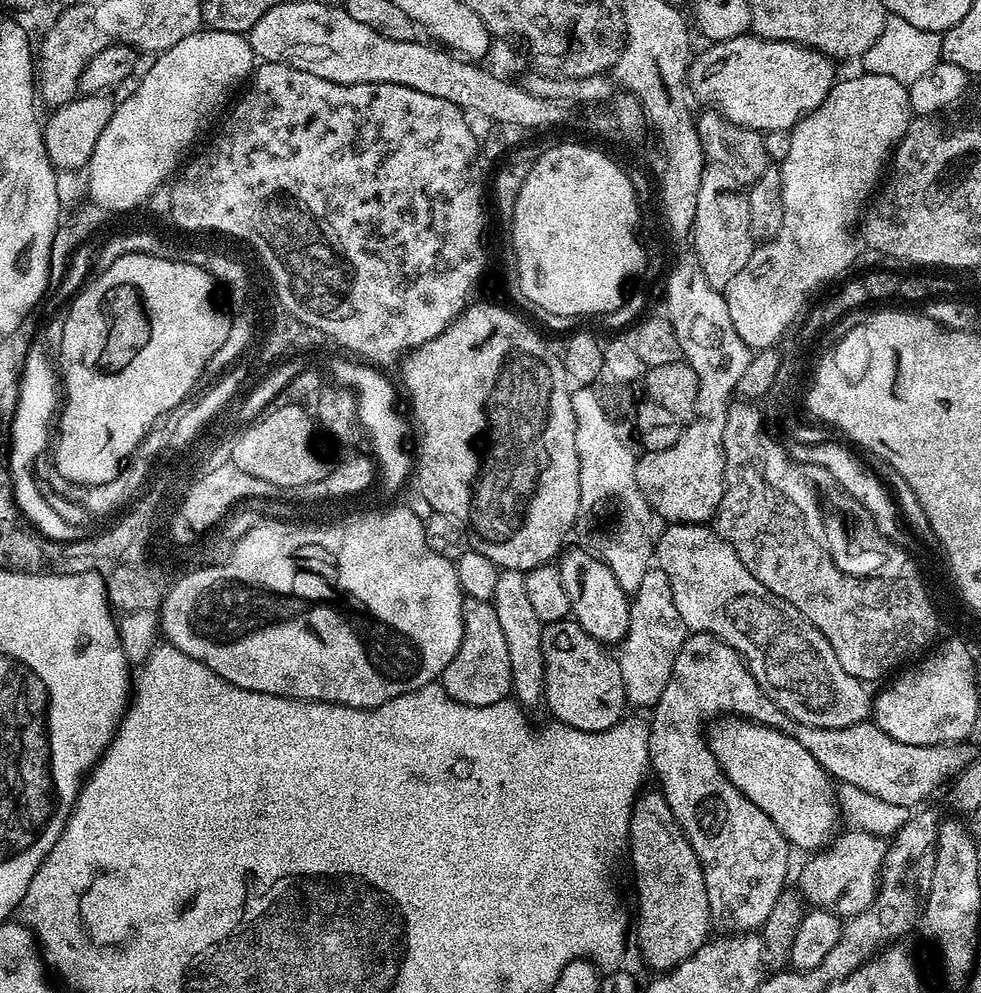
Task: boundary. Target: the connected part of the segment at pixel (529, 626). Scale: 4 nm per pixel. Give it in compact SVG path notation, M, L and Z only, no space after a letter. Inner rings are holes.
M499 571L491 601L505 635L506 646L509 647L513 697L521 707L531 710L536 705L540 706L544 697L544 659L541 656L544 624L531 609L526 595L525 573Z

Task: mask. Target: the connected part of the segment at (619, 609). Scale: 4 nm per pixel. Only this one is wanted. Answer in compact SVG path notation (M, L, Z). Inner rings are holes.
M569 547L558 560L560 581L568 599L571 619L577 620L582 630L586 630L586 634L590 634L601 644L619 645L630 622L629 597L622 586L618 586L618 578L614 578L612 571L598 557L583 547L575 547Z

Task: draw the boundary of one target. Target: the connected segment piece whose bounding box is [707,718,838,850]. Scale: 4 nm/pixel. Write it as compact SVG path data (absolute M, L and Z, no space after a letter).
M720 718L715 721L715 724L716 733L707 737L708 748L719 762L725 778L737 788L740 794L773 820L774 826L784 835L793 849L823 849L837 835L838 802L834 797L834 784L832 788L823 766L816 761L819 760L817 753L802 746L802 742L790 738L780 729L757 724L755 720Z

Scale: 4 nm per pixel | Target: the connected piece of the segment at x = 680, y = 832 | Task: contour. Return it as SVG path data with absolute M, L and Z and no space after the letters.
M649 790L641 791L640 795L636 797L636 803L632 808L632 817L628 823L628 843L626 845L627 855L632 855L632 872L636 875L636 892L640 895L640 921L635 921L634 924L634 940L640 943L640 952L644 955L644 960L652 968L657 968L657 973L667 974L672 969L677 968L678 965L686 962L693 956L696 951L707 944L710 939L710 933L708 933L708 927L713 927L713 920L711 911L708 909L706 883L703 882L703 870L698 858L695 856L695 852L692 849L691 843L688 840L688 836L685 829L676 821L673 805L668 803L667 795L660 790L655 792L648 792Z

